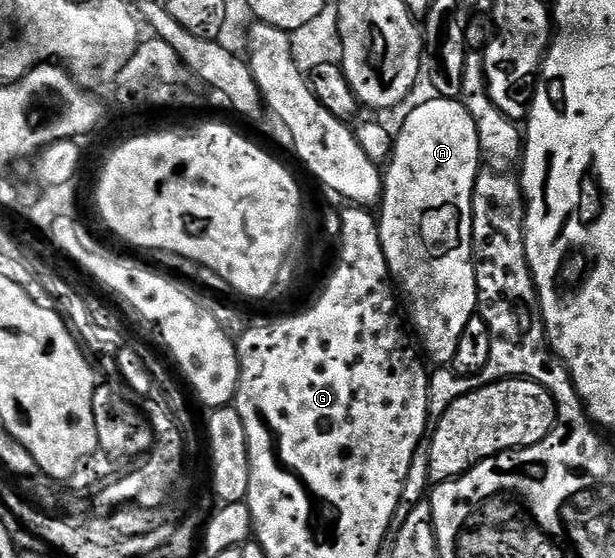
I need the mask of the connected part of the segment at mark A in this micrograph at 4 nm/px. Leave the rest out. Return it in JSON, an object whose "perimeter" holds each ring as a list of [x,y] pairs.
{"perimeter":[[[431,96],[428,102],[423,102],[420,106],[415,106],[411,110],[411,115],[403,122],[399,134],[394,135],[391,148],[391,159],[385,163],[386,169],[382,171],[383,176],[383,196],[377,206],[377,221],[379,224],[379,239],[381,248],[385,252],[387,267],[391,273],[394,285],[398,293],[407,301],[407,310],[411,313],[411,322],[415,325],[414,337],[419,337],[418,345],[422,353],[435,361],[435,364],[450,364],[453,356],[457,356],[457,343],[461,341],[461,332],[465,332],[465,324],[476,317],[479,309],[479,293],[477,292],[477,280],[475,279],[475,260],[471,252],[471,241],[473,240],[473,188],[481,169],[481,151],[478,140],[477,126],[473,118],[463,106],[462,102],[453,98],[441,98]]]}

